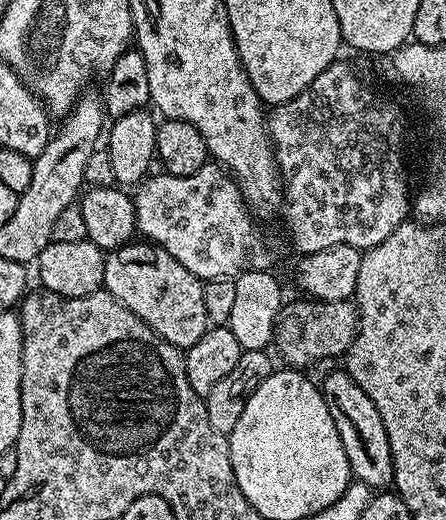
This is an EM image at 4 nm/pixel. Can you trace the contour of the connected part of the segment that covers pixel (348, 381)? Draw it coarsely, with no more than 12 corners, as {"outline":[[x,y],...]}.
{"outline":[[344,370],[319,387],[352,479],[393,483],[375,402]]}

